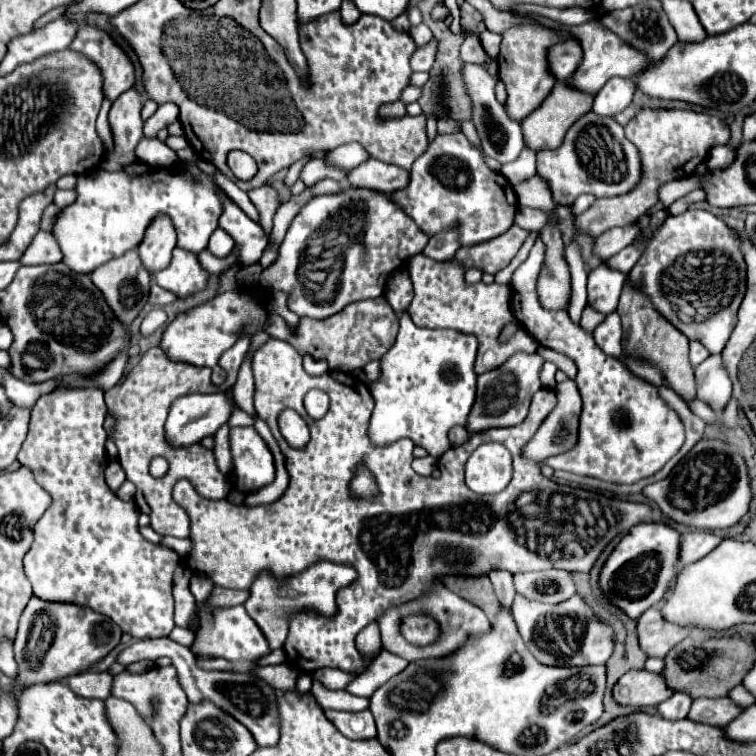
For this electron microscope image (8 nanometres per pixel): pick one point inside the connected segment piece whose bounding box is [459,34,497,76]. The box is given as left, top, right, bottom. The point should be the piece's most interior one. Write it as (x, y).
(471, 51)

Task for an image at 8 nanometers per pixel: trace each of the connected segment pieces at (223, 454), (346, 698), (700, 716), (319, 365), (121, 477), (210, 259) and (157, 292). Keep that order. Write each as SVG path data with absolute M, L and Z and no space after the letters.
M225 424L217 434L215 434L215 458L223 474L233 470L233 460L231 460L231 450L229 450L229 426Z
M313 680L313 688L311 688L313 696L317 698L319 706L323 710L347 710L347 712L361 712L369 708L369 700L367 698L357 698L345 690L339 692L327 692L327 688L323 688L317 680Z
M697 698L689 712L689 720L697 720L713 726L727 726L743 712L731 698Z
M309 355L303 357L303 367L311 376L318 376L329 371L328 363L325 360L316 360Z
M111 462L111 464L105 468L105 478L107 478L109 488L113 488L111 492L117 494L119 486L125 482L125 472L123 472L121 464L119 464L119 462Z
M209 250L201 252L201 256L197 256L197 260L199 260L201 268L203 268L203 270L207 270L209 274L221 274L221 270L225 270L227 266L237 264L237 258L235 258L233 254L229 254L227 258L223 258L223 260L221 260L221 258L213 256Z
M153 284L153 286L151 286L149 302L151 302L153 306L165 306L165 304L171 304L175 298L177 298L177 296L175 296L173 292L169 292L169 290L165 290L165 288L157 286L157 284Z

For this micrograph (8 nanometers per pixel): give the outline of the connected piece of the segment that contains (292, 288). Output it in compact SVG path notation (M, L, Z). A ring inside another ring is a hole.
M347 186L337 194L325 194L313 198L291 222L287 236L279 248L277 262L261 272L261 284L271 290L283 290L289 294L287 308L299 318L307 316L323 320L341 312L347 304L377 298L383 294L389 274L399 268L407 258L421 254L429 242L429 234L417 228L417 224L401 210L389 194L369 188Z

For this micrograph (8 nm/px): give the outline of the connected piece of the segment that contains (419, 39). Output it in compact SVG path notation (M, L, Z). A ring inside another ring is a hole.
M425 24L411 26L409 34L413 36L413 40L415 40L415 44L417 44L417 46L423 46L423 44L427 44L427 42L431 40L431 30L429 30Z

